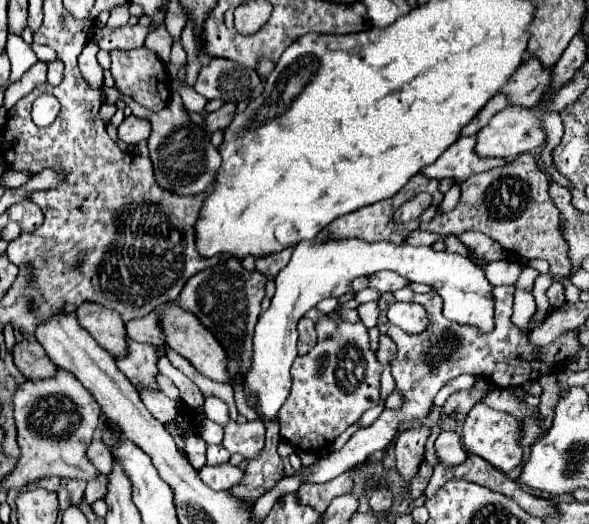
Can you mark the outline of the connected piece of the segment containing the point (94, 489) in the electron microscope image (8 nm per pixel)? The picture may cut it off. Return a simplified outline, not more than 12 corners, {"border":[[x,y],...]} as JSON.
{"border":[[105,476],[87,482],[85,498],[89,504],[107,492]]}

